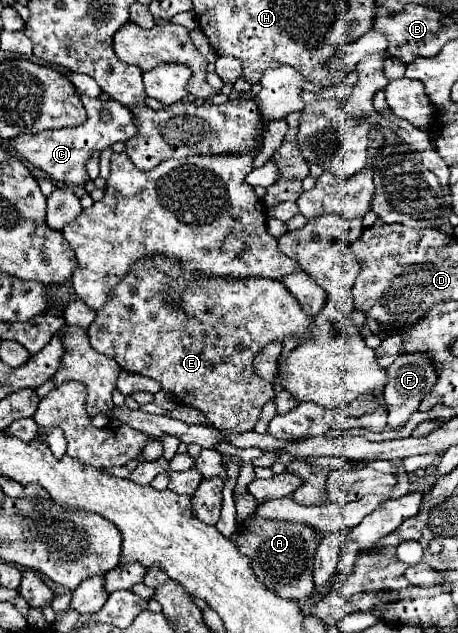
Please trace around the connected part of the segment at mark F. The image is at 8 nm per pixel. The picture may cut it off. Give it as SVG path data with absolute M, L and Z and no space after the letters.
M399 353L397 359L387 367L387 375L389 375L389 383L383 391L383 397L389 411L389 427L399 429L405 425L411 413L419 409L421 399L437 383L437 369L435 363L431 361L431 353L407 353L407 355Z

